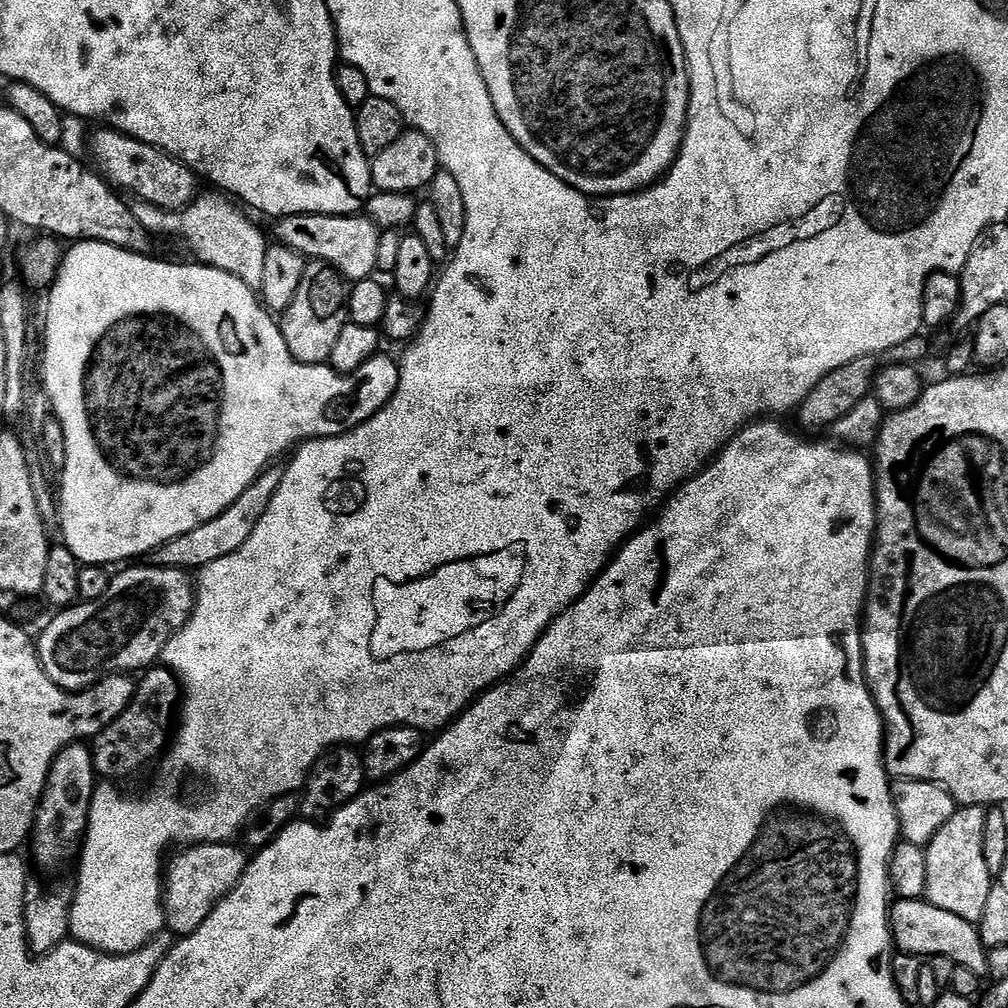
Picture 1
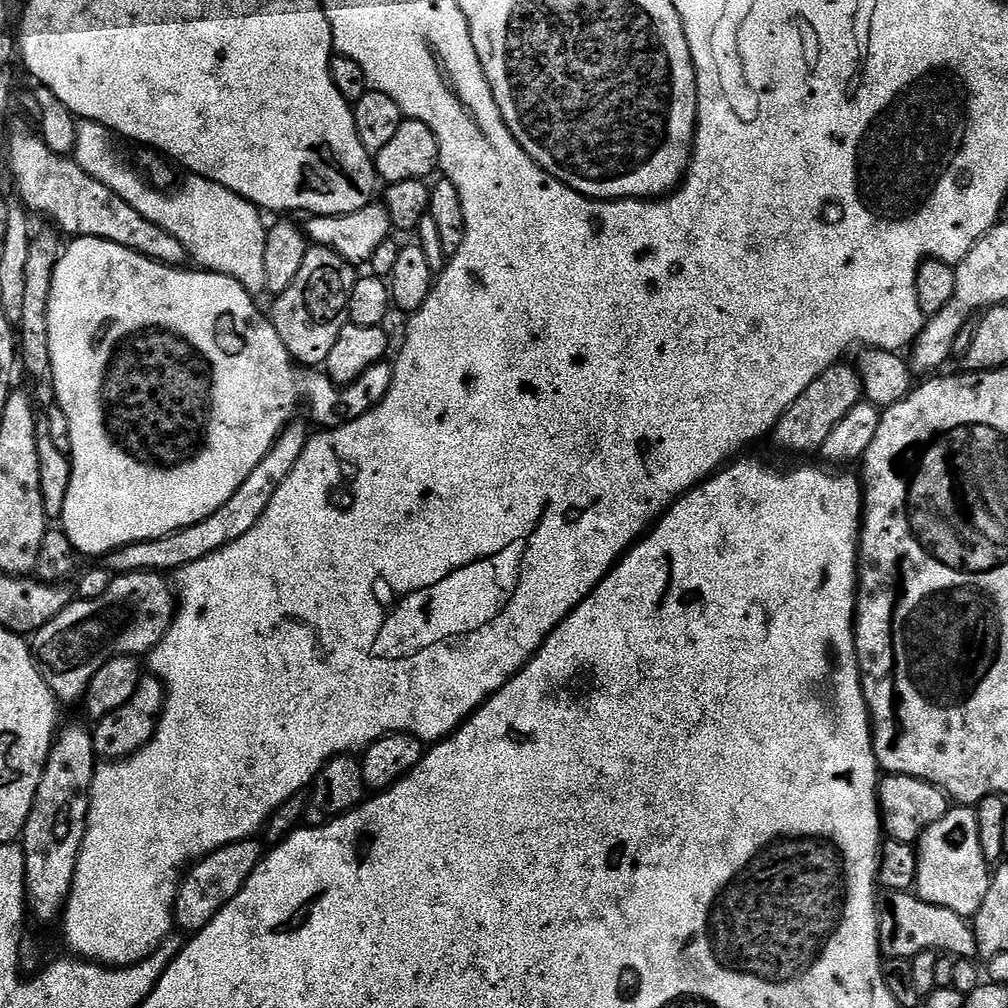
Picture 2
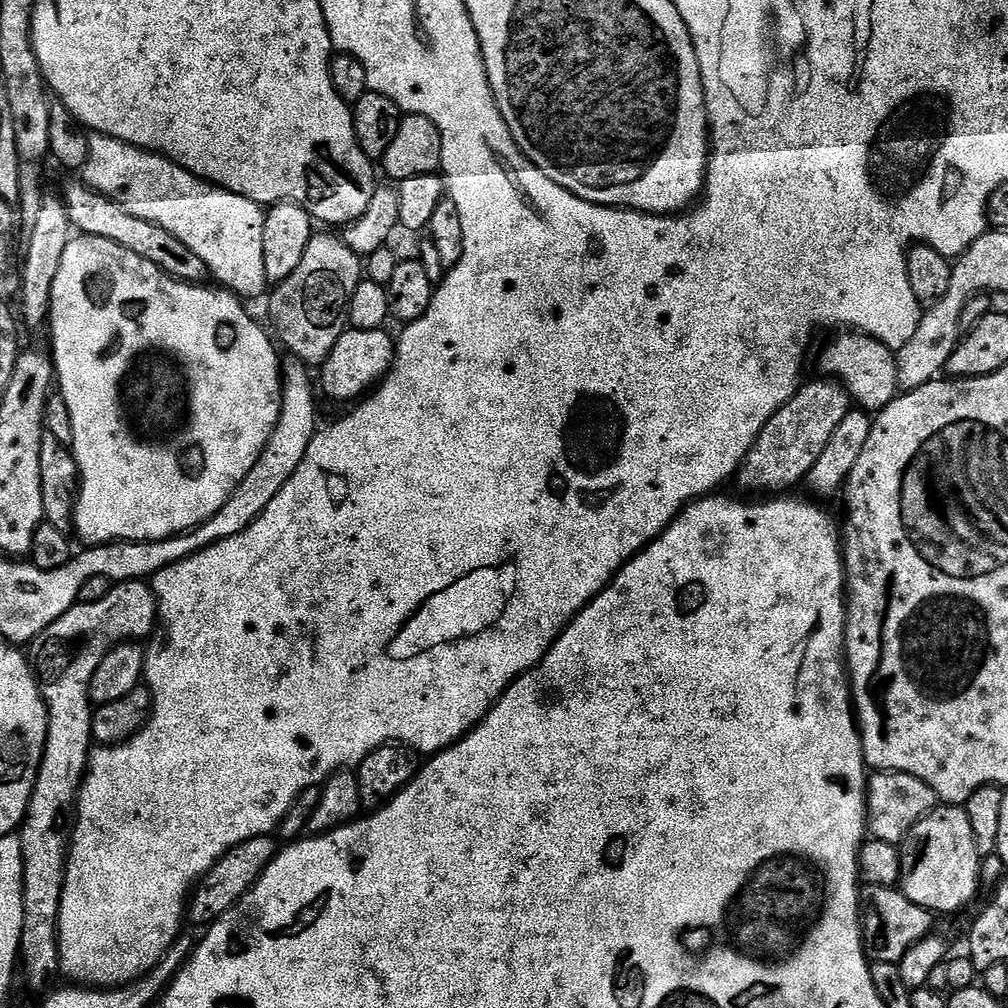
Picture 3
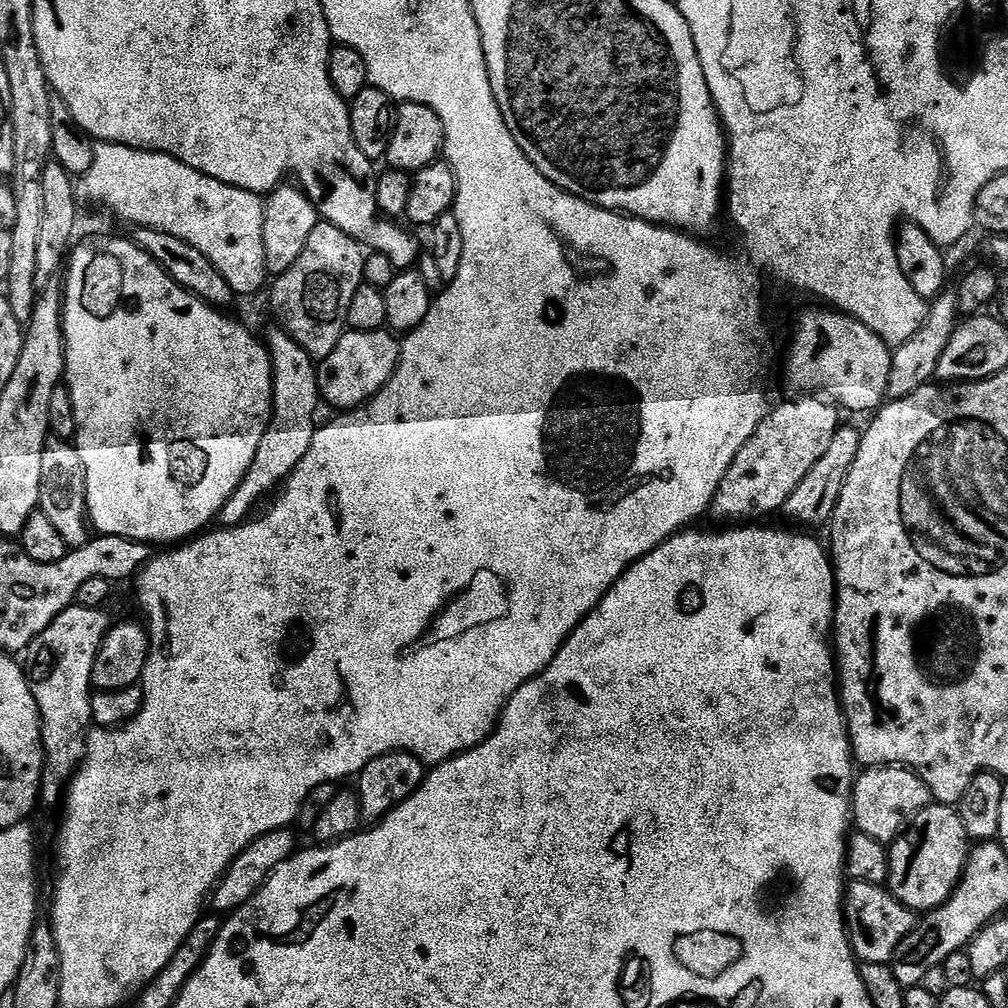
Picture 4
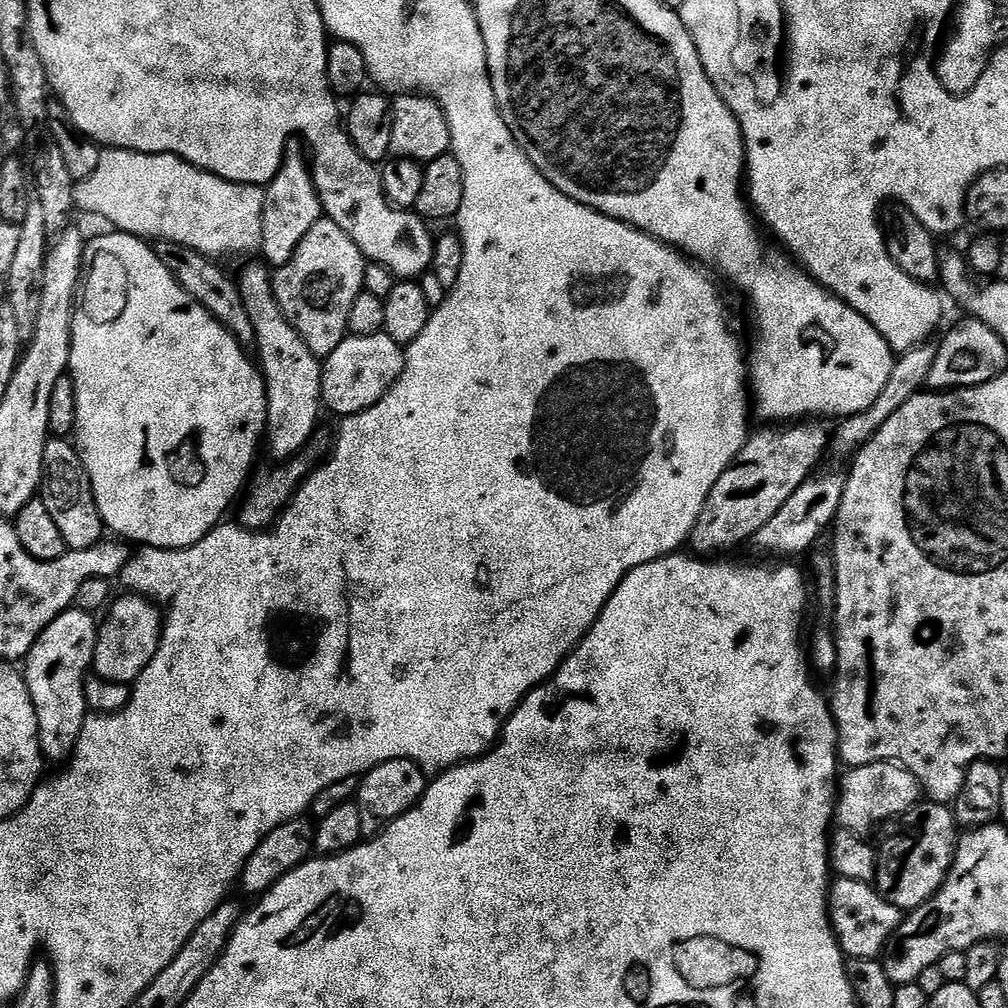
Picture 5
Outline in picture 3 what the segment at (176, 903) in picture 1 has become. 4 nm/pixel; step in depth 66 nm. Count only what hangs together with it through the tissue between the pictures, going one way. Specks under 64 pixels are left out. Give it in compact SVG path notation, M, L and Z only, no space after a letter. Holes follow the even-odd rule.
M271 835L250 838L234 846L204 876L200 877L192 890L186 909L189 921L210 926L222 914L226 914L256 884L257 878L266 870L266 866L276 857L278 844Z

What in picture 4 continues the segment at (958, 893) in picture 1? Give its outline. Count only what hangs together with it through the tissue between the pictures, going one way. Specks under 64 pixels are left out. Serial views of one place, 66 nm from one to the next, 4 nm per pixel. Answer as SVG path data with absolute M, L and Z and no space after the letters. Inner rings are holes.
M933 802L912 819L907 831L895 841L886 887L905 908L917 914L931 912L952 897L964 873L969 851L970 841L959 811Z

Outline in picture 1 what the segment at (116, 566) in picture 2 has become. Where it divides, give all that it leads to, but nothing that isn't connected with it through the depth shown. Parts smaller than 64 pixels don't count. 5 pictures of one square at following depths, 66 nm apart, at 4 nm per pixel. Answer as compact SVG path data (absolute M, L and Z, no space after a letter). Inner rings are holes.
M276 466L264 469L258 479L249 488L242 490L238 498L218 518L210 518L202 526L190 530L190 534L178 534L178 538L170 538L161 548L154 553L154 563L157 568L182 568L185 570L199 570L210 566L210 562L218 562L218 558L226 558L226 554L234 554L234 550L242 550L246 538L254 534L254 526L262 522L262 514L266 514L274 494L284 477L283 471ZM193 568L193 569L192 569Z

